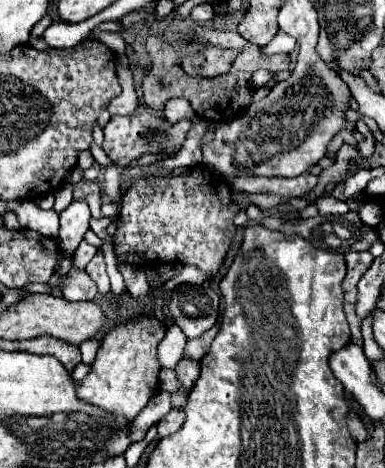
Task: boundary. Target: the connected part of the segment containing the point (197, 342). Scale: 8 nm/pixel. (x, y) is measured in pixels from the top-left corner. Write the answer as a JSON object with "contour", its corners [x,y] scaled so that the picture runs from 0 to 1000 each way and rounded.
{"contour":[[[556,694],[545,707],[535,707],[535,716],[519,716],[514,724],[494,724],[494,729],[483,733],[478,763],[519,771],[519,767],[530,763],[530,754],[545,746],[545,733],[551,733],[551,724],[561,720],[561,712],[566,712],[566,699]]]}

